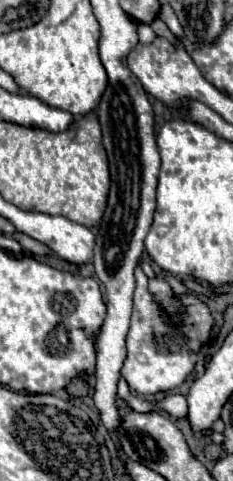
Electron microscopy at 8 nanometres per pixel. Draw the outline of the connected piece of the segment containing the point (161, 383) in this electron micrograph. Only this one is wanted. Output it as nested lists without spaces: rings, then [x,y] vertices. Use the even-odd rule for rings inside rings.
[[[136,268],[136,290],[134,290],[134,310],[132,322],[126,336],[126,360],[122,366],[122,376],[126,378],[128,386],[138,394],[156,394],[178,388],[186,376],[196,366],[196,354],[200,348],[210,340],[210,330],[214,326],[214,318],[208,306],[196,294],[182,294],[176,296],[180,306],[178,320],[172,318],[152,296],[148,290],[146,274]]]

